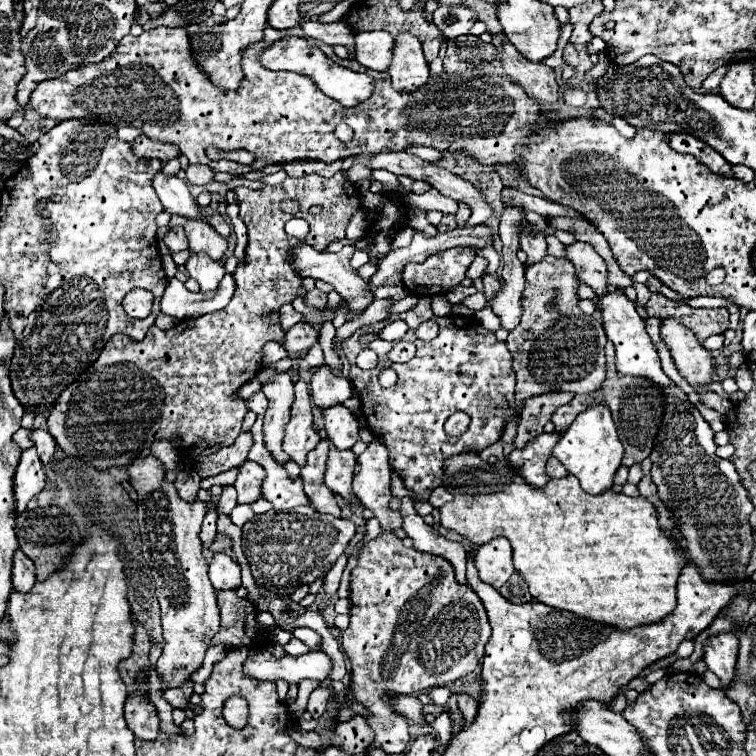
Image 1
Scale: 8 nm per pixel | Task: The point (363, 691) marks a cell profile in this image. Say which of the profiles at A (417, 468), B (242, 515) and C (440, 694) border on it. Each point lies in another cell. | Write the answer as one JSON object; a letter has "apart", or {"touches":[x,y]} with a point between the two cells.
{"A":{"touches":[388,451]},"B":"apart","C":{"touches":[438,686]}}

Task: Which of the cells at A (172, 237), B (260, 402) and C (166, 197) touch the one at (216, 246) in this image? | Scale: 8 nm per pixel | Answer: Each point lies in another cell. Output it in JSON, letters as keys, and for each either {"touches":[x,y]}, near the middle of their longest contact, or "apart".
{"A":{"touches":[186,236]},"B":"apart","C":{"touches":[197,220]}}

